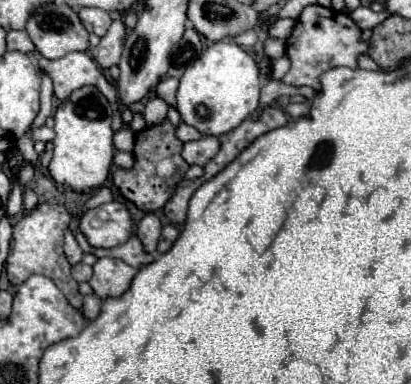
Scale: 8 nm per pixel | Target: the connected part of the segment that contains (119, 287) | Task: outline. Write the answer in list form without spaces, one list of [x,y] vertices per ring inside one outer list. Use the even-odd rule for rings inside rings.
[[[99,258],[93,266],[93,278],[89,280],[95,296],[101,300],[105,298],[119,298],[129,288],[131,280],[135,278],[137,268],[115,260],[115,258]]]

